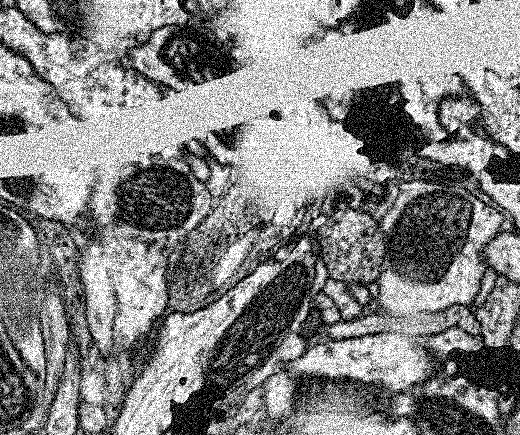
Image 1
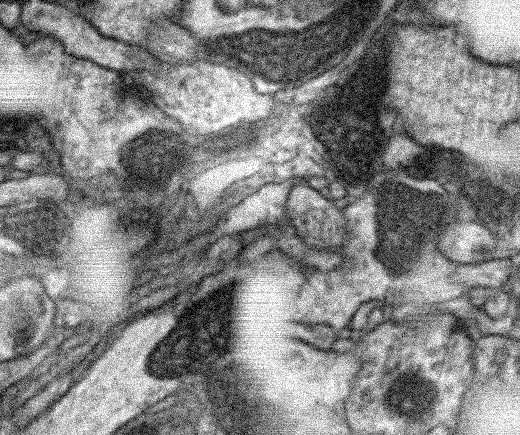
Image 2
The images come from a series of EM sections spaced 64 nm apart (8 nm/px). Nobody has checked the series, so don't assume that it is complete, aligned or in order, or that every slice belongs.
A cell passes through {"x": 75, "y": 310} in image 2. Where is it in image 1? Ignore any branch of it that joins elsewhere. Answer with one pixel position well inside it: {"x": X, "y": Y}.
{"x": 94, "y": 421}

